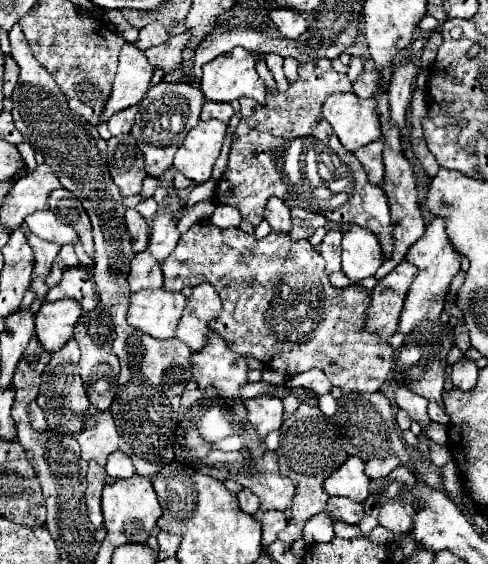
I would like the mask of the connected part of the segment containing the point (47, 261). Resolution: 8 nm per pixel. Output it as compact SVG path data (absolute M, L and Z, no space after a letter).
M22 224L20 228L24 230L24 234L26 234L28 242L30 242L30 248L34 252L34 280L32 280L32 288L36 290L36 298L44 300L46 292L48 292L48 286L44 284L44 280L50 274L52 262L58 256L60 246L52 246L52 242L44 242L42 238L36 238L36 234L32 234L26 224Z

